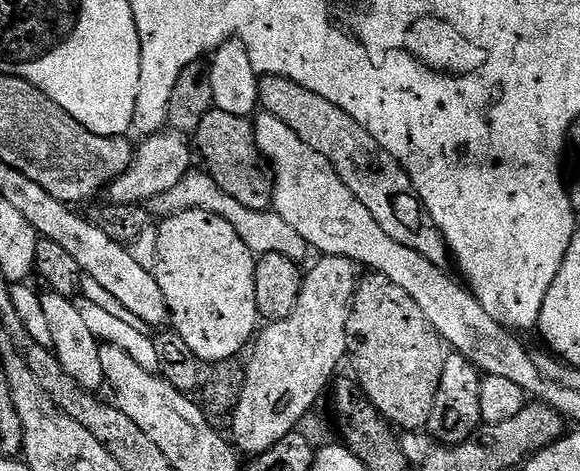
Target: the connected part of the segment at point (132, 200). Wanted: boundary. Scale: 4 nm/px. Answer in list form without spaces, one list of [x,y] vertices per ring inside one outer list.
[[[161,131],[145,136],[144,141],[132,154],[130,167],[106,190],[107,200],[113,205],[138,205],[151,202],[172,187],[178,187],[180,180],[193,168],[194,149],[185,134],[175,131]]]

